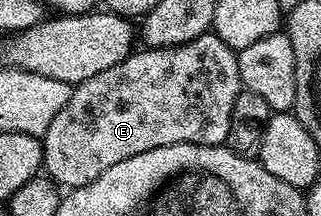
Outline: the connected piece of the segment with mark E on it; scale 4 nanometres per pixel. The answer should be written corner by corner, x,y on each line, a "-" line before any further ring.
209,31
172,48
144,47
143,52
139,51
132,51
117,66
109,66
109,70
101,70
101,74
93,74
93,78
74,85
69,102
49,122
49,130
41,137
43,168
56,185
67,190
83,188
93,178
105,174
109,166
117,166
117,162
133,158
133,154
145,154
145,150
157,150
161,146
200,144
217,148
226,145
233,102
237,102
241,91
236,49
225,46
214,31

